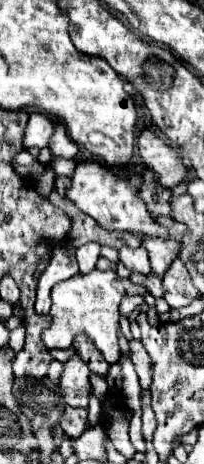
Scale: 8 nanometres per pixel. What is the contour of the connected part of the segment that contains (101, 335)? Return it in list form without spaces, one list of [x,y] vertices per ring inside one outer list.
[[[93,270],[89,274],[77,274],[65,282],[59,282],[51,290],[51,316],[53,322],[45,329],[41,338],[47,348],[71,348],[77,334],[87,334],[95,348],[103,352],[103,358],[113,364],[121,358],[117,332],[119,332],[119,304],[125,296],[145,296],[149,290],[145,286],[133,284],[131,280],[121,280],[115,270]]]

